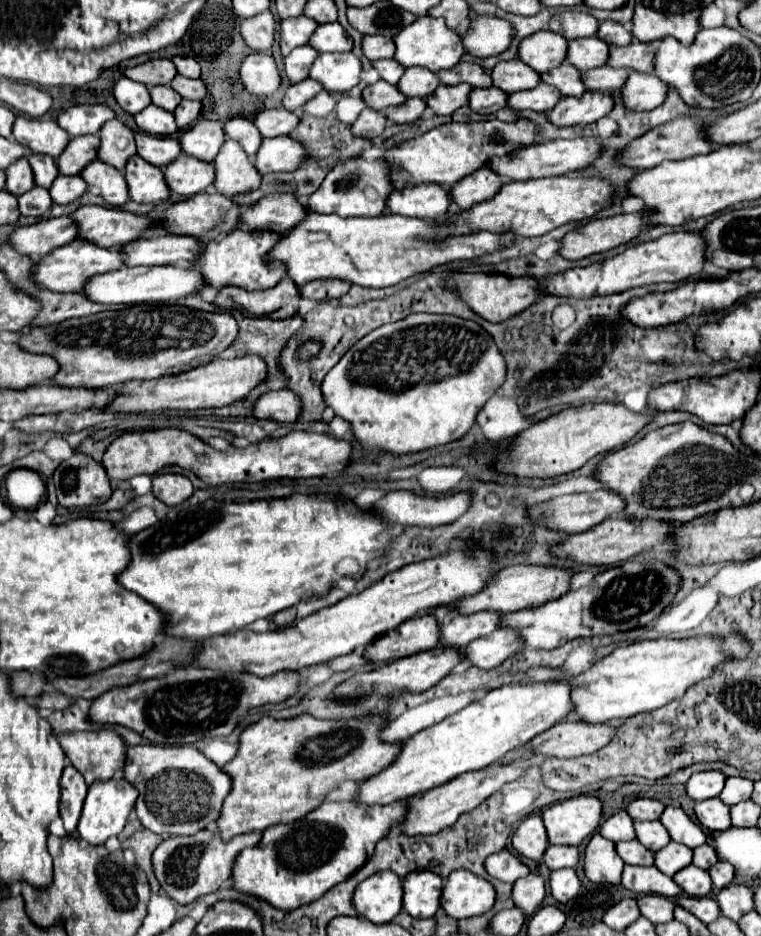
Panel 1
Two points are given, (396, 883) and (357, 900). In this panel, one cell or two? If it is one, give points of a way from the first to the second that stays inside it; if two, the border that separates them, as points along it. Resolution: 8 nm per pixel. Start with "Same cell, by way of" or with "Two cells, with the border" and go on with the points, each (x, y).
Same cell, by way of (378, 896)

